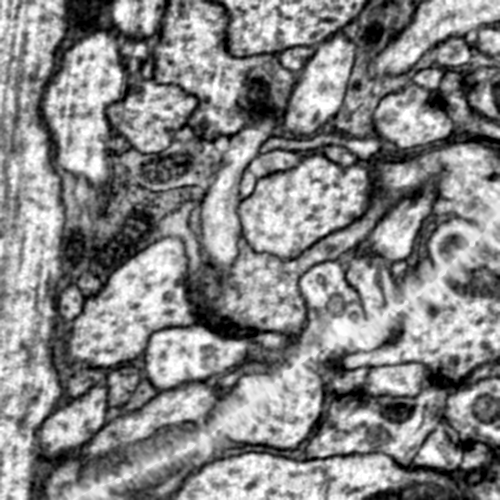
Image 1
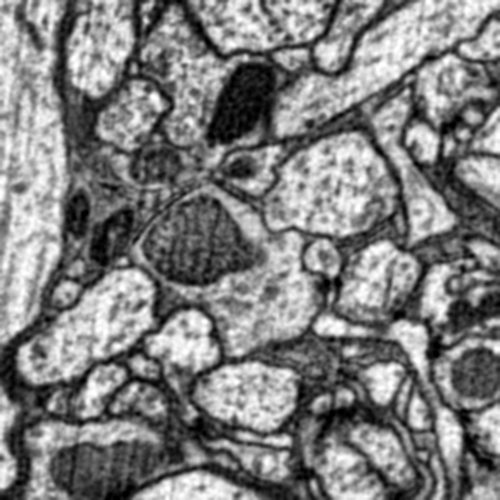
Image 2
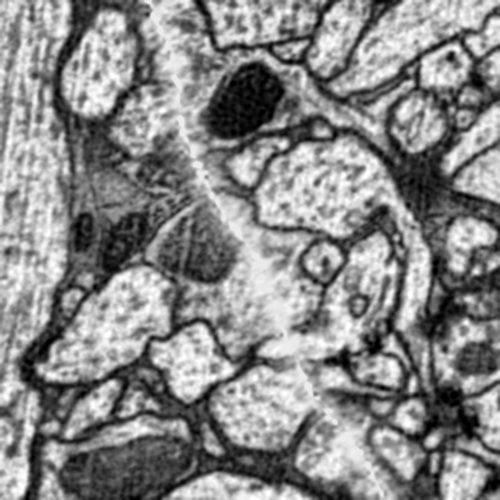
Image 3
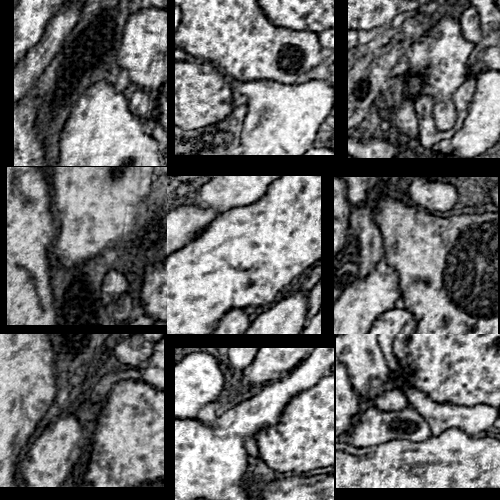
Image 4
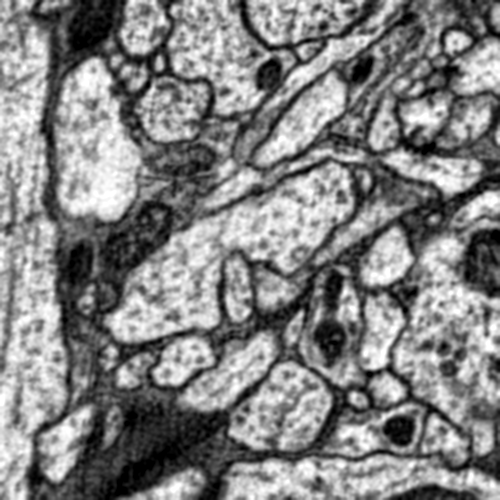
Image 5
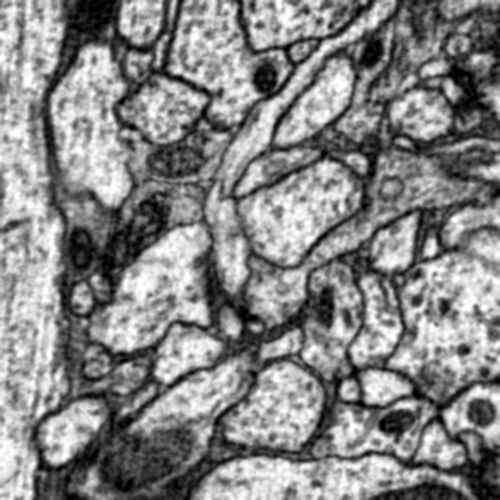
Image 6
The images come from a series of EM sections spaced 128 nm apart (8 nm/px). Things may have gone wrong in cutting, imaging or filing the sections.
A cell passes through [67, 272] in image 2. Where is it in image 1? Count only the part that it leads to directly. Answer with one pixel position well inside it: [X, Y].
[91, 286]

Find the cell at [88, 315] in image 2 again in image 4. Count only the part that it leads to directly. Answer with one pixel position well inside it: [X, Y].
[246, 256]

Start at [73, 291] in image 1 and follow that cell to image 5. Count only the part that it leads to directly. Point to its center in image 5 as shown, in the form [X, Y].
[86, 305]

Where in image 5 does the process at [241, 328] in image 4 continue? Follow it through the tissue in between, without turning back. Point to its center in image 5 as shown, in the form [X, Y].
[238, 302]

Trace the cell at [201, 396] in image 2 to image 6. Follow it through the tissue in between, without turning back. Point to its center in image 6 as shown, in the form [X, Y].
[284, 410]

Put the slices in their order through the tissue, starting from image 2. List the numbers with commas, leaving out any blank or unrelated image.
2, 3, 1, 6, 5, 4

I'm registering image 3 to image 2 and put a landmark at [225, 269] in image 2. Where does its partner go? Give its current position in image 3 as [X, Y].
[229, 276]

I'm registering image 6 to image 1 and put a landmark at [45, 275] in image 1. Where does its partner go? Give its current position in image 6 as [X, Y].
[50, 271]

